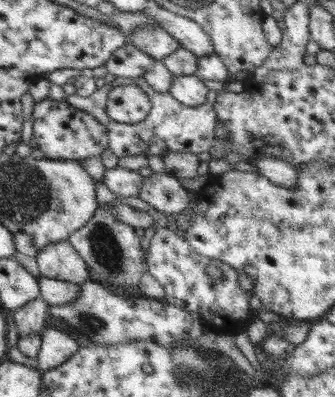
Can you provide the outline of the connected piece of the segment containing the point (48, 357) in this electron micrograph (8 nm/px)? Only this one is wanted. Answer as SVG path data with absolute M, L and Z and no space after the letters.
M47 327L43 333L43 347L39 354L39 368L48 372L68 362L79 350L80 344L72 334L55 327Z

